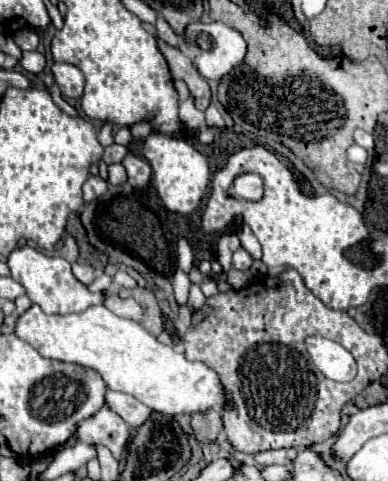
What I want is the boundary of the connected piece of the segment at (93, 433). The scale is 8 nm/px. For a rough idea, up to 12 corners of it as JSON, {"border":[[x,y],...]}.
{"border":[[107,405],[79,423],[75,437],[105,445],[121,461],[131,427]]}

